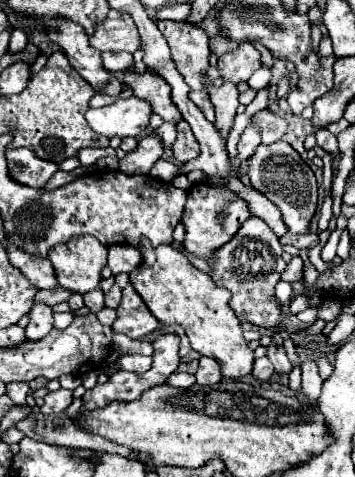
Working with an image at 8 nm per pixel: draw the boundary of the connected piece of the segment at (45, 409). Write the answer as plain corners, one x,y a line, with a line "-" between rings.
58,389
58,391
48,393
48,395
44,397
44,405
40,407
40,411
42,411
44,415
64,413
70,403
72,403
72,391
68,391
68,389

